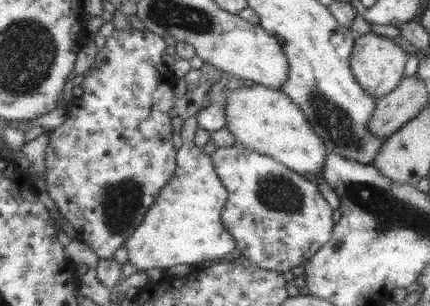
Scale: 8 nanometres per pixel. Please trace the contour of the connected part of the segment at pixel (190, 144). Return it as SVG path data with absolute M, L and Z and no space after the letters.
M200 110L179 123L178 134L181 146L176 152L177 166L174 176L148 210L142 225L124 244L128 247L128 258L137 270L166 270L176 264L200 265L200 260L222 260L222 256L236 249L234 237L222 225L220 212L228 198L228 190L220 182L209 154L202 153L202 147L194 143L197 129L196 115Z

